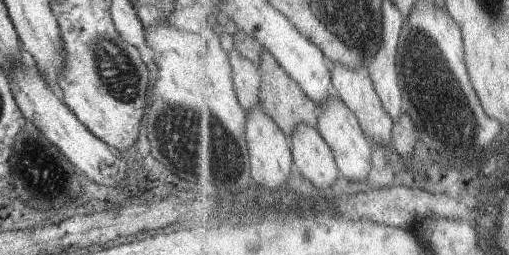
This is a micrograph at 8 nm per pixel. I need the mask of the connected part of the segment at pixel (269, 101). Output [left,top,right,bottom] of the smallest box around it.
[261,49,322,136]

